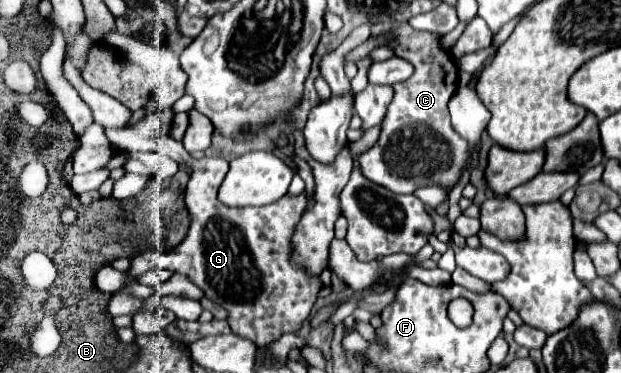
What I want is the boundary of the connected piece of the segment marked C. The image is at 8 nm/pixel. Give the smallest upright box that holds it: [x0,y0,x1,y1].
[361,25,467,193]

